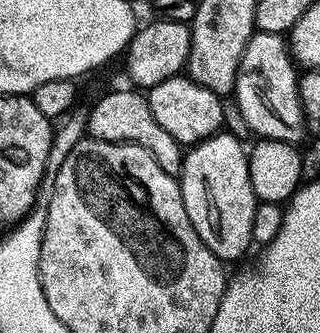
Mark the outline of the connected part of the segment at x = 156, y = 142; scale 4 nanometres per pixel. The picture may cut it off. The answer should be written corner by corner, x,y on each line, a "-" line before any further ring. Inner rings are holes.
137,89
118,90
115,94
106,94
94,106
94,111
88,114
88,134
95,142
111,142
144,148
168,172
168,176
181,179
184,147
172,140
169,132
156,120
150,107
150,99
-
138,93
138,94
137,94

